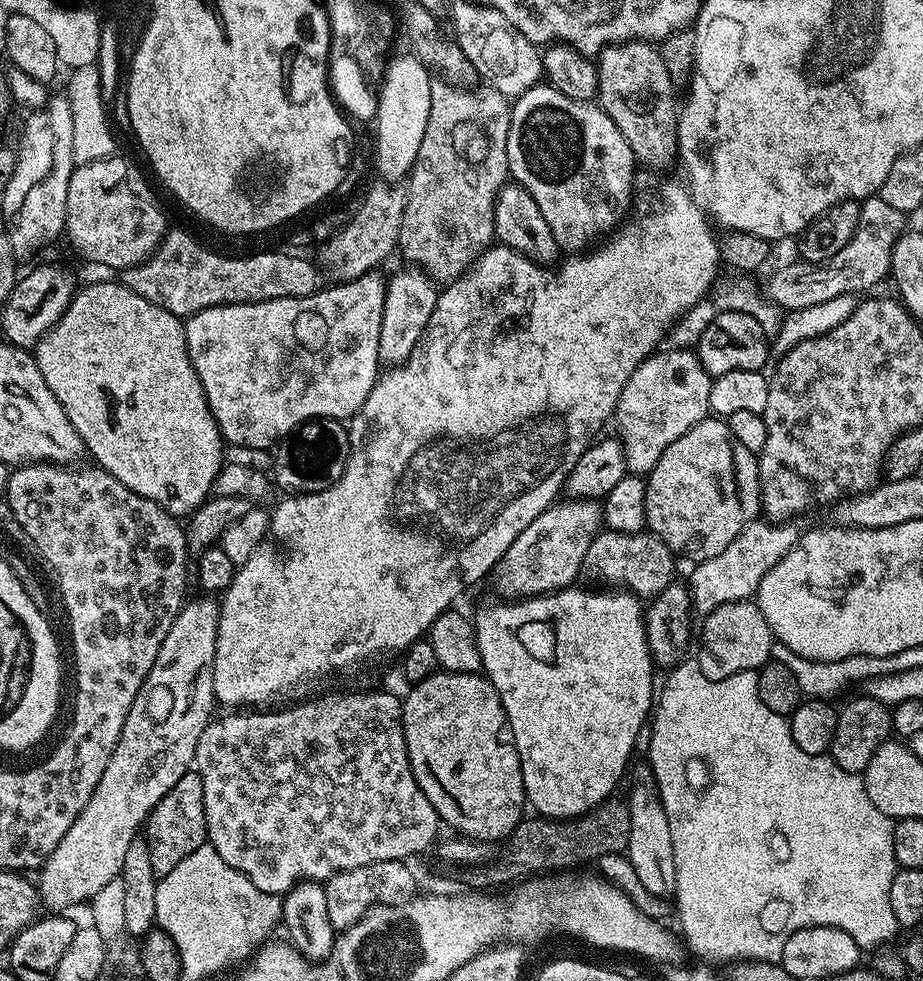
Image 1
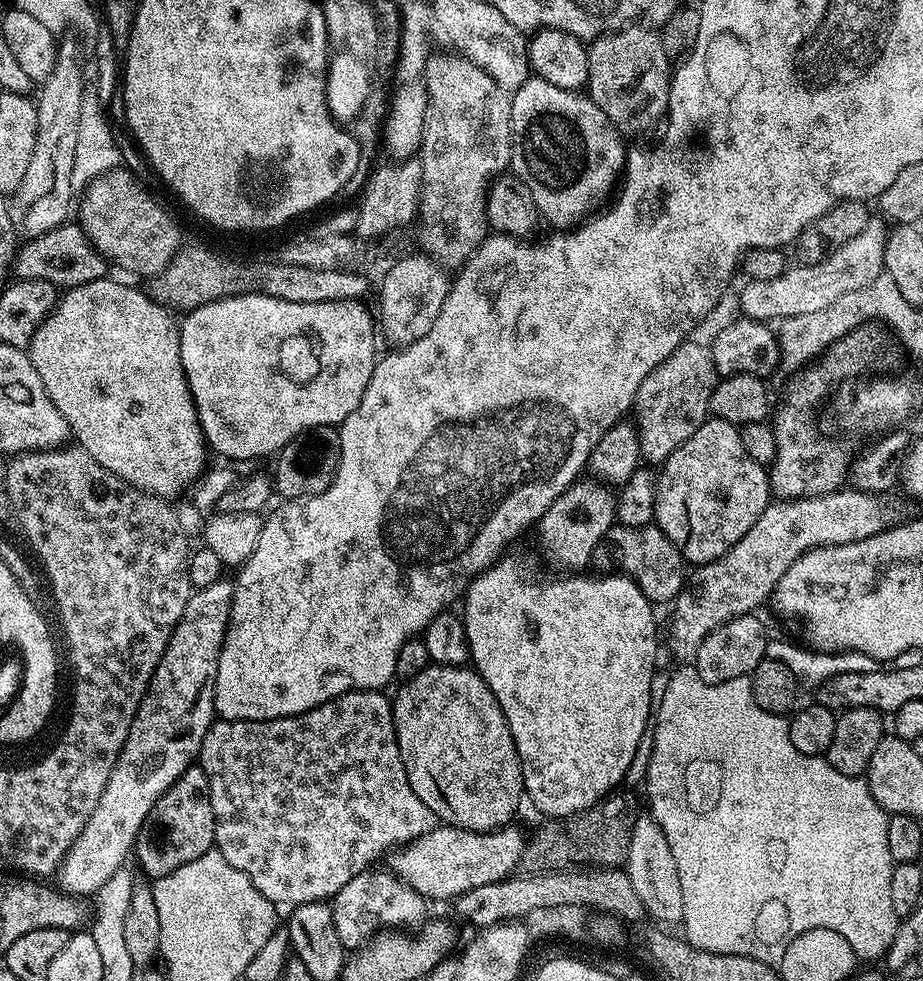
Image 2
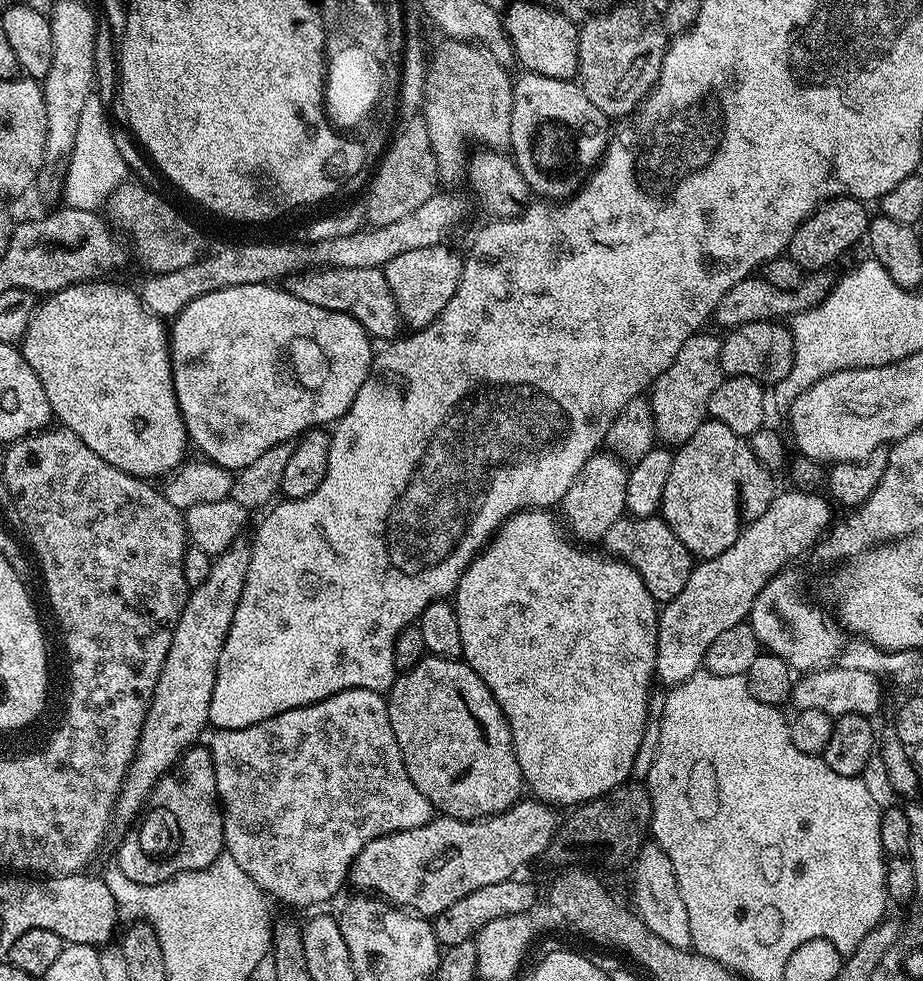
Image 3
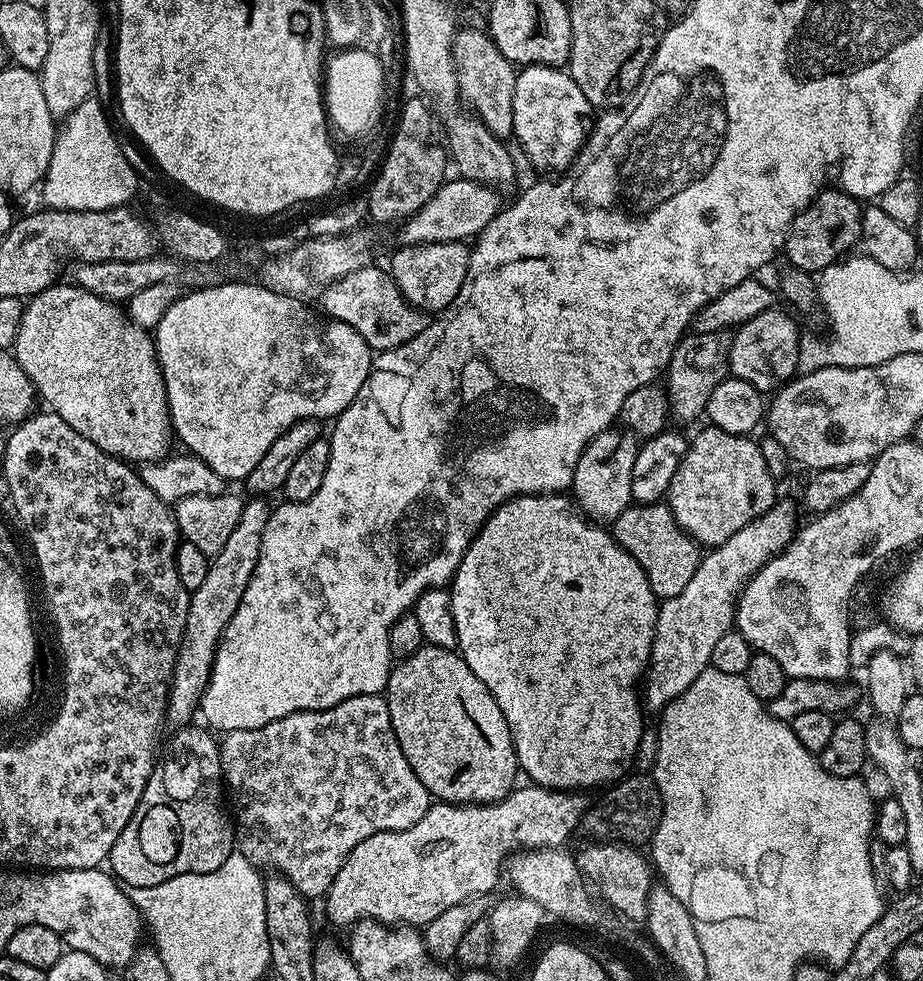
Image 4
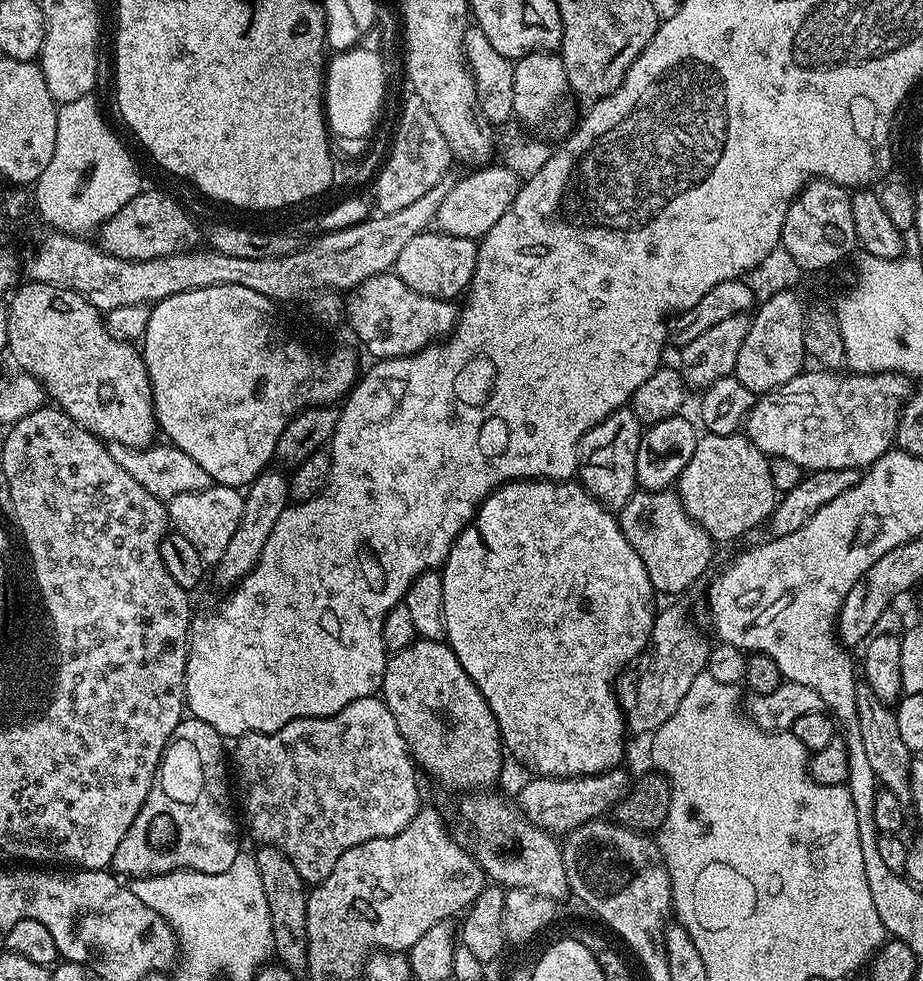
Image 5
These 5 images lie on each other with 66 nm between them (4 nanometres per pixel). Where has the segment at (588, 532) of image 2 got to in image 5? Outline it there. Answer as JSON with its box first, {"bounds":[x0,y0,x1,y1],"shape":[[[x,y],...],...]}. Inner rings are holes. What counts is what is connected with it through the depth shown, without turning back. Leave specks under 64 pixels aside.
{"bounds":[579,410,642,510],"shape":[[[630,410],[611,412],[598,426],[594,426],[580,443],[579,483],[609,510],[619,510],[638,490],[636,463],[642,435],[639,418]]]}

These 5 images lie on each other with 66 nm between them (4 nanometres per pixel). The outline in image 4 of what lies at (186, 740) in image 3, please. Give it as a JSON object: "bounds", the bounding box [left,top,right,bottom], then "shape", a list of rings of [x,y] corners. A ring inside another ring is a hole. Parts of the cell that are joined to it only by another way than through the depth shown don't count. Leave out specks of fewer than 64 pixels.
{"bounds":[166,498,272,725],"shape":[[[264,498],[244,500],[238,526],[234,526],[230,538],[226,538],[226,543],[222,545],[222,550],[218,550],[218,554],[211,557],[202,586],[198,586],[198,590],[189,595],[186,630],[172,671],[172,682],[168,686],[166,720],[169,725],[187,725],[191,721],[188,719],[197,715],[199,702],[204,697],[214,666],[216,648],[220,645],[230,618],[234,618],[234,610],[238,610],[238,602],[242,602],[242,594],[246,594],[246,586],[262,554],[262,534],[266,534],[266,522],[272,513],[268,502]]]}

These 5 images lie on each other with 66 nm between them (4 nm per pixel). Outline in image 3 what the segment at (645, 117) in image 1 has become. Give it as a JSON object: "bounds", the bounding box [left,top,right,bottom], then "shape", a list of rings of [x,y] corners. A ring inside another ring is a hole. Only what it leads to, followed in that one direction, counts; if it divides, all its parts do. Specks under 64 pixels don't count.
{"bounds":[576,4,670,117],"shape":[[[614,4],[589,15],[583,23],[579,25],[576,71],[580,89],[604,116],[627,117],[648,97],[660,79],[662,58],[670,43],[663,19],[655,19],[636,4]]]}

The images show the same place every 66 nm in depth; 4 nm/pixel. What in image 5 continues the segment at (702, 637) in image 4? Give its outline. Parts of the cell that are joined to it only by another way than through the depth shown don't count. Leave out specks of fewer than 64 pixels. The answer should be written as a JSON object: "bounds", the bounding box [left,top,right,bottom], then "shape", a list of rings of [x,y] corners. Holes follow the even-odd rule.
{"bounds":[618,608,709,734],"shape":[[[668,608],[657,611],[652,627],[650,656],[639,661],[640,673],[635,676],[632,670],[620,673],[618,681],[618,699],[624,711],[626,728],[629,733],[645,732],[651,734],[660,729],[662,722],[678,710],[678,702],[690,690],[694,678],[708,666],[709,641],[700,637],[700,632],[688,621],[688,616],[680,608]]]}

